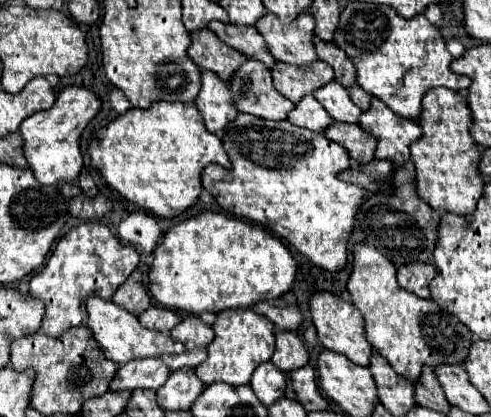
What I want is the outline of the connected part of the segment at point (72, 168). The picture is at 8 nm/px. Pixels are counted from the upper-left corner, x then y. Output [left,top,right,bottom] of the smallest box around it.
[19,87,101,185]

